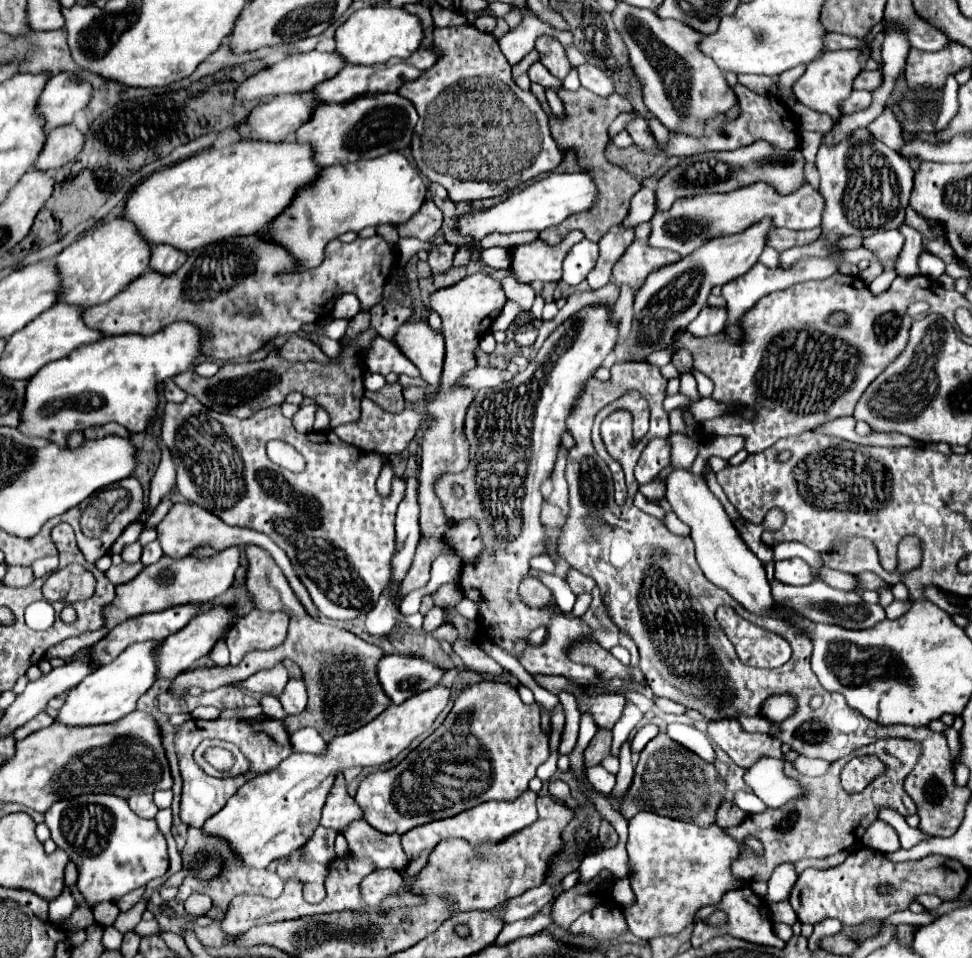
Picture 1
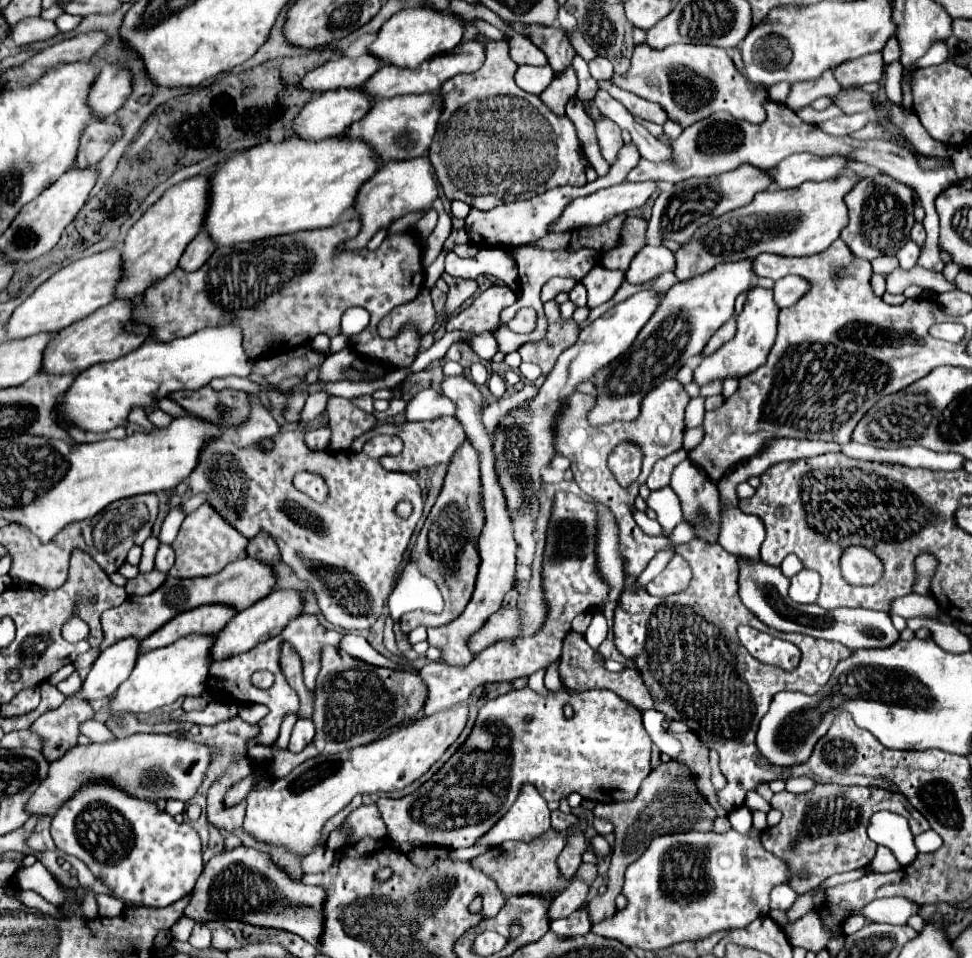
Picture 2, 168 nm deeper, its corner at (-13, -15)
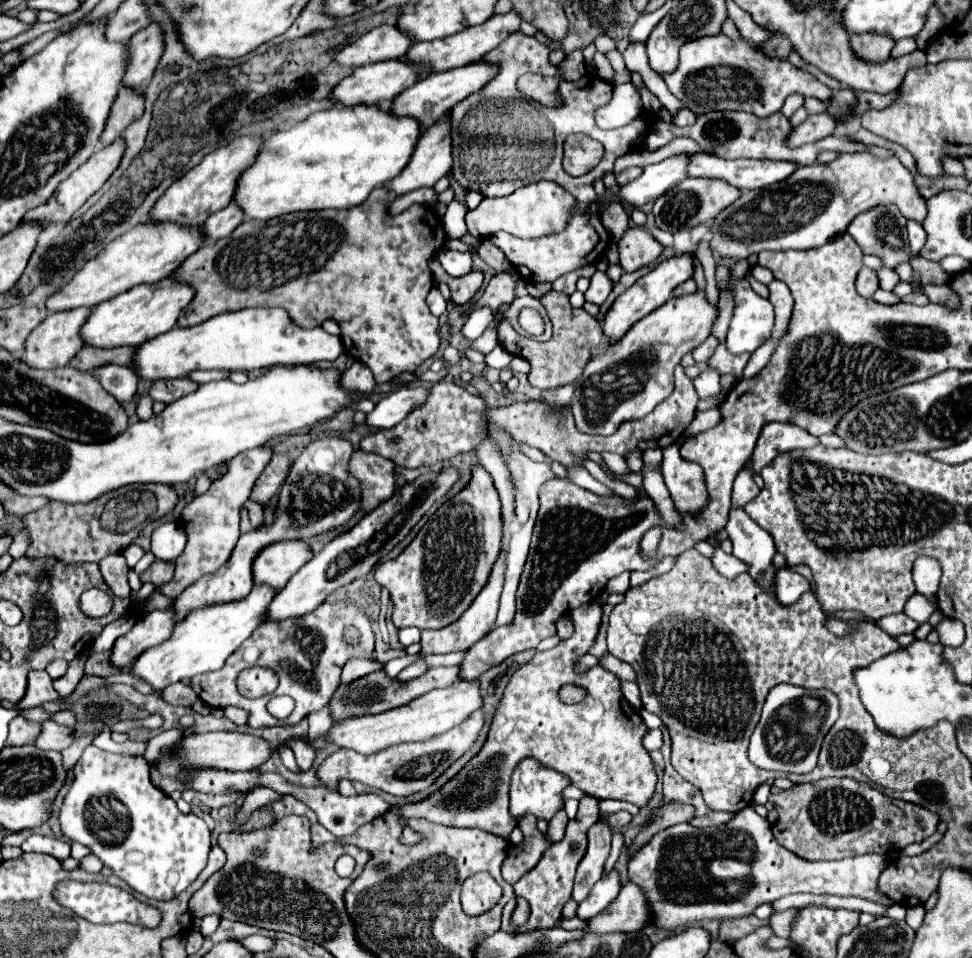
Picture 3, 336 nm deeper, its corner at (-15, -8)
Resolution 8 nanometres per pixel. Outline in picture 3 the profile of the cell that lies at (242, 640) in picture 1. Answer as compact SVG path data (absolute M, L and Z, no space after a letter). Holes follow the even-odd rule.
M345 600L345 602L323 602L317 610L313 610L311 614L305 614L289 624L275 624L275 622L265 622L261 624L253 636L249 640L245 640L225 662L225 666L219 672L213 674L203 674L203 676L195 676L191 678L191 688L197 692L197 696L211 708L227 708L227 706L239 706L243 710L249 712L249 726L251 728L265 728L265 726L285 726L285 724L297 724L301 722L303 716L323 710L329 702L331 696L335 694L335 690L339 688L339 674L341 668L345 666L345 662L349 658L353 658L357 654L357 658L367 658L373 660L373 630L371 630L371 622L365 616L365 612ZM349 616L349 618L347 618ZM351 620L355 620L355 626L361 632L361 644L351 650L343 644L343 628L345 624L351 624ZM297 630L301 630L301 642L297 640ZM253 666L261 666L261 668L271 668L277 676L279 676L279 686L275 690L275 696L279 694L287 694L295 700L295 710L289 718L285 720L277 720L273 718L265 704L269 702L269 696L259 698L259 700L249 700L243 698L237 690L237 676L241 670L245 668L253 668Z

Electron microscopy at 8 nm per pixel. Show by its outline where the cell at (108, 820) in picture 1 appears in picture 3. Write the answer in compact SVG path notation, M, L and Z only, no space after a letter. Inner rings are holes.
M93 744L85 748L83 756L73 768L73 784L63 802L59 820L63 834L71 842L89 846L91 852L115 872L115 876L123 878L135 892L155 900L171 900L181 894L205 868L211 848L211 832L205 820L193 812L179 812L175 800L151 784L149 764L145 758L109 754Z

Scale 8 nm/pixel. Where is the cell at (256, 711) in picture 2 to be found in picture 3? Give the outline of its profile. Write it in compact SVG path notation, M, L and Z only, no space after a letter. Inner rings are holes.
M276 697L267 704L267 709L275 718L285 719L292 713L294 706L292 698Z

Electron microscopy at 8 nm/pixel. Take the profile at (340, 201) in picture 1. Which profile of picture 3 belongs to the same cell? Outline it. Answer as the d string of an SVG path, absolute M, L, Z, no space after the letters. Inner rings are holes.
M445 114L441 120L437 120L431 128L427 128L423 132L423 136L419 138L415 152L411 156L413 160L407 164L407 168L395 178L391 180L391 184L387 184L391 194L405 194L423 186L435 186L435 182L439 178L443 178L451 166L453 166L453 148L451 148L451 114Z

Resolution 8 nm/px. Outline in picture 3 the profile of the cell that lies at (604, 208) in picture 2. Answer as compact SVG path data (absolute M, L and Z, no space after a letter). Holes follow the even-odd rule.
M675 154L663 162L647 166L637 180L621 188L621 198L637 208L657 200L687 178L687 164L689 154Z

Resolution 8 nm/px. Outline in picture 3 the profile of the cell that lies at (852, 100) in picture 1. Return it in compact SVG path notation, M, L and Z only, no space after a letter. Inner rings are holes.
M825 112L807 116L799 126L793 126L791 134L787 136L787 146L797 148L807 142L817 142L817 140L833 134L835 124L837 122L831 116L825 116Z

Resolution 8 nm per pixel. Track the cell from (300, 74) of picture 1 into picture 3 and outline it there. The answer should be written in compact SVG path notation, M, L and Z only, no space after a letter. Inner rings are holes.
M381 24L337 52L335 62L345 66L365 66L383 60L395 60L405 56L413 42L415 40L397 24Z

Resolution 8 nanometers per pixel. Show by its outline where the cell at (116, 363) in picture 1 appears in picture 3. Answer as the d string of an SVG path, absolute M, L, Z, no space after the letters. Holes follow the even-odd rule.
M243 308L237 312L225 312L217 318L211 318L203 324L191 328L179 328L155 336L141 344L135 354L135 372L147 380L159 378L185 378L193 370L225 370L225 372L255 372L269 366L285 366L285 364L313 364L321 360L337 360L345 352L339 336L327 334L321 326L317 328L301 328L297 326L283 308Z

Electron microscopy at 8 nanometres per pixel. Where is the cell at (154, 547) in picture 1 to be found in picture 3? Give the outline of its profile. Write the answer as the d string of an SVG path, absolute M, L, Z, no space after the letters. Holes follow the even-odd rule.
M167 522L161 524L159 528L155 528L153 536L151 536L151 552L155 554L155 558L171 562L175 560L187 542L187 534L181 522Z

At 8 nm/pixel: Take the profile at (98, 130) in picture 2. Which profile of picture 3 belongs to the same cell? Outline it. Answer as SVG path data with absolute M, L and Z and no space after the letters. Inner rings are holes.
M123 86L119 90L119 96L111 108L111 116L107 120L107 128L103 132L103 144L111 144L115 142L121 132L143 114L143 104L145 104L145 96L139 90L127 88Z

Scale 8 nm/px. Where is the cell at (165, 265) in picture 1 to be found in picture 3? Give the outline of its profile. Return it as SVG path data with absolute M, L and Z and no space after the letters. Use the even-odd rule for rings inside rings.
M231 202L227 208L223 208L223 210L215 212L215 214L211 214L211 216L205 220L203 230L205 230L207 240L213 240L213 242L215 242L215 240L219 240L219 238L229 236L243 220L245 220L243 210L241 210L235 202Z

